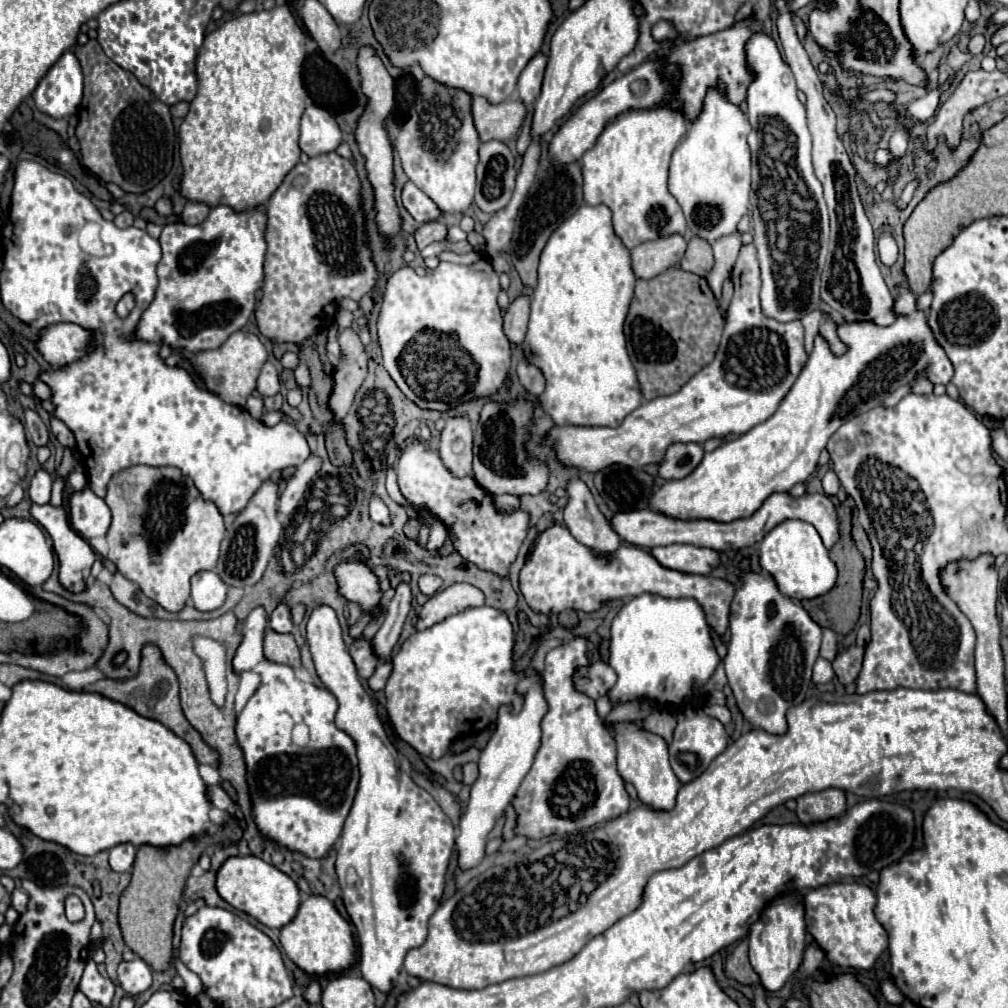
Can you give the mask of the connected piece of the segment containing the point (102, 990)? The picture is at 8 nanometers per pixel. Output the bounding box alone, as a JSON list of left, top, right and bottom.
[78,959,114,1007]

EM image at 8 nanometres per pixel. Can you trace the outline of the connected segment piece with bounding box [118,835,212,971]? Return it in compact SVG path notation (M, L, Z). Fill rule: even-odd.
M202 835L196 841L184 841L178 847L156 849L142 845L136 853L132 867L132 881L122 891L120 897L120 929L126 945L140 955L154 971L166 971L172 961L172 927L178 915L178 903L182 899L184 883L190 875L190 869L198 863L200 855L212 843L210 835Z

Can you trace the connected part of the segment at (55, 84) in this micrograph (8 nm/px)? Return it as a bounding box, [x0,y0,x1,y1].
[34,51,82,119]

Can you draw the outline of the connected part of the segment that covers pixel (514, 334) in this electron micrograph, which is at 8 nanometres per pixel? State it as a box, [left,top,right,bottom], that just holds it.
[504,295,530,343]

